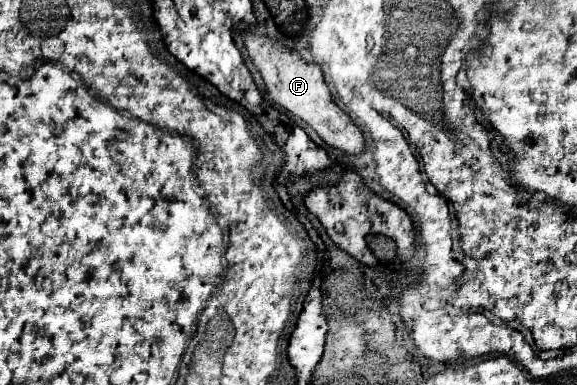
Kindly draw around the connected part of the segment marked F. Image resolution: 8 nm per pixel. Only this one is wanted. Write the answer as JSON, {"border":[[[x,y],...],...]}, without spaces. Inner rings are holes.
{"border":[[[245,34],[245,46],[249,50],[249,56],[253,58],[255,68],[261,72],[265,86],[267,86],[267,92],[269,92],[269,98],[273,102],[277,102],[287,112],[291,112],[297,118],[301,118],[303,122],[307,122],[327,146],[337,148],[337,150],[347,152],[347,154],[353,154],[353,156],[357,156],[365,150],[365,138],[363,138],[361,130],[331,100],[329,88],[327,88],[317,64],[303,62],[295,52],[281,48],[275,40],[269,40],[265,36]]]}

